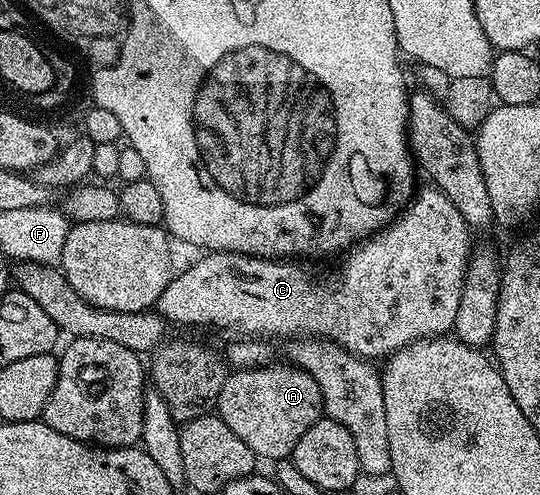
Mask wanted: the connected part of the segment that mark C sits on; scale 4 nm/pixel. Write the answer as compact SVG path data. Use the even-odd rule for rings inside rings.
M435 185L427 186L415 192L412 202L387 227L355 244L343 256L340 271L311 275L296 264L299 262L284 257L263 259L233 251L208 251L181 275L180 272L173 274L154 310L172 325L229 327L232 331L244 331L240 333L248 337L284 335L285 340L297 337L329 339L369 361L383 360L419 339L449 334L458 317L458 301L462 301L468 260L474 254L473 232L454 201Z

